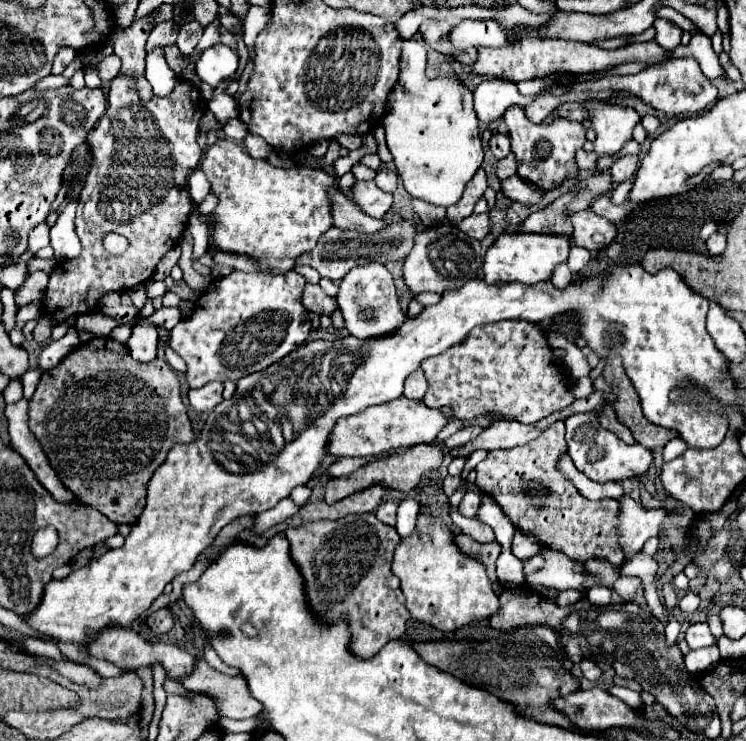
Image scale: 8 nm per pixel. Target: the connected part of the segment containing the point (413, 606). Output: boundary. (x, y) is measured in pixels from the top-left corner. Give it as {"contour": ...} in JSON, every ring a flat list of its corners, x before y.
{"contour":[[418,515,414,533,400,539,392,567,400,579,410,615,440,631,454,631,474,619,488,619,500,609,482,561,462,553,454,543,452,529,438,517]]}

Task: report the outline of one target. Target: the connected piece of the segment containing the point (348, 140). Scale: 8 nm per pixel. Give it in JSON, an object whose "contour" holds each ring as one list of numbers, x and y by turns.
{"contour":[[341,135,336,138,341,147,347,148,348,150,358,149,362,145,362,138,358,135]]}

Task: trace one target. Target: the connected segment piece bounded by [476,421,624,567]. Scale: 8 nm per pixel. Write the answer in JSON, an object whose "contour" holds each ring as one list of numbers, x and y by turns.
{"contour":[[556,421,532,443,490,451,488,457,476,465,476,487,500,503,514,527,534,533,548,549,562,551,572,561,604,559,620,567,624,563,618,533,620,503,616,499,590,501,582,497,574,483,558,471,558,461,566,453,564,421]]}

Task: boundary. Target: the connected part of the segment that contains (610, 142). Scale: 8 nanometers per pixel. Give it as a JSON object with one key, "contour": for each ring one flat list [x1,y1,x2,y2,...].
{"contour":[[588,101,592,113,592,125,596,131,594,153,616,155,632,139,632,129,640,121,638,113,628,107,608,105,606,101]]}

